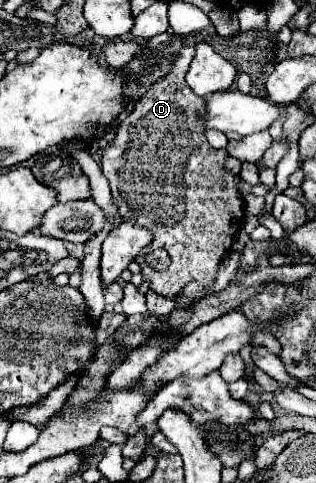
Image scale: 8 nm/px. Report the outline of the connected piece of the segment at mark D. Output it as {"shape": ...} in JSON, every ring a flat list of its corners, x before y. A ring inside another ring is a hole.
{"shape":[[185,45,179,53,175,53,171,61,171,71,157,83,153,83,147,93,137,101,133,111,119,123,115,139,103,149,101,155,101,171,107,177,113,193,113,201,119,209,119,215,123,221,131,221,133,225,143,225,145,229,151,229,153,241,143,249,135,261,141,267,143,281,149,283,149,289,157,295,163,295,167,299,177,299,185,285,189,281,197,281,201,287,211,289,219,263,223,255,231,249,235,233,241,229,243,223,243,197,239,189,235,187,235,175,225,173,225,159,227,151,213,149,205,139,203,129,203,113,205,113,205,99,197,97,189,85,185,83,185,73,189,69,189,63,195,55,193,45],[163,247,167,249,171,263,165,271,155,271,145,265,143,257,151,249]]}

